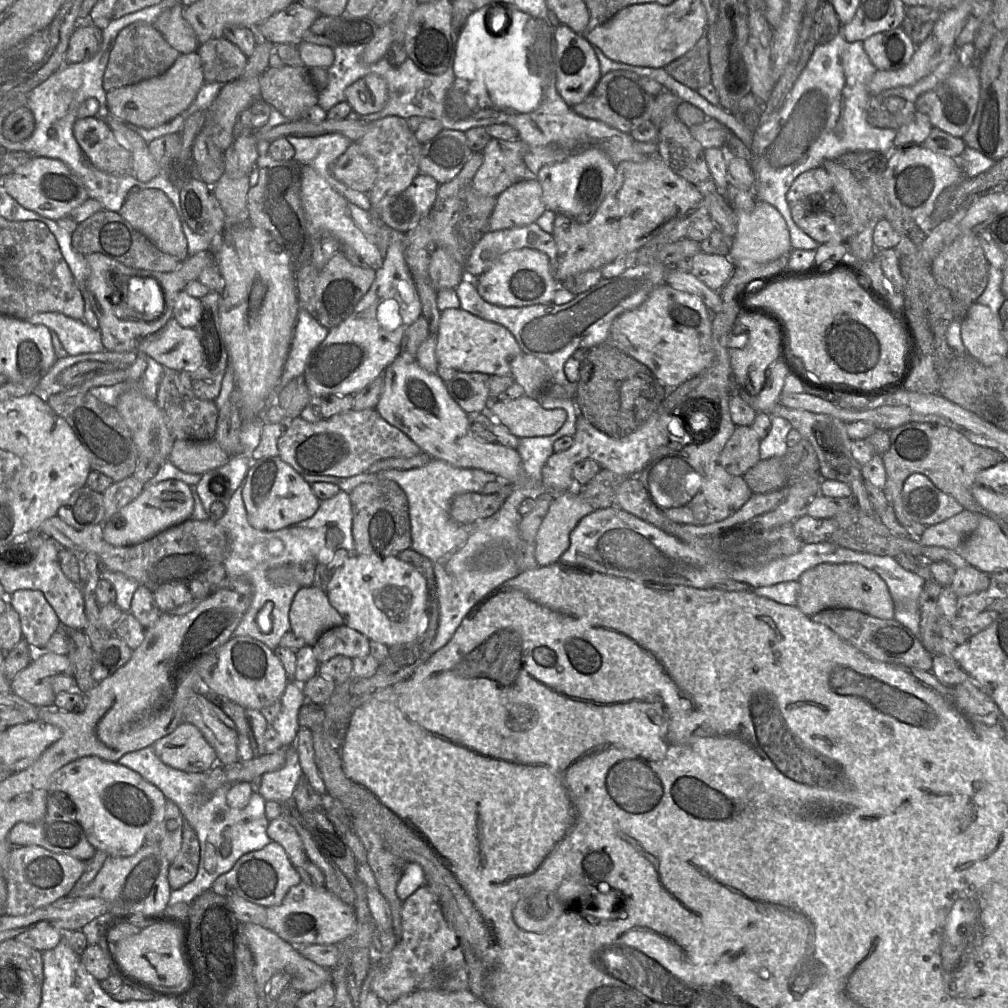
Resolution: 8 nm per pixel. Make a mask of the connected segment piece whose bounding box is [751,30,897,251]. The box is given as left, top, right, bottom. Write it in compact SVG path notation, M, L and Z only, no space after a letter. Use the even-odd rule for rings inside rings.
M842 30L838 32L838 34L828 43L826 44L816 44L816 47L814 49L814 52L809 59L807 65L803 69L802 73L800 74L799 78L794 83L792 89L790 90L788 96L786 97L783 104L774 112L772 113L766 113L764 104L762 109L760 110L759 114L759 124L757 127L753 130L753 144L751 147L752 153L753 153L753 159L751 161L751 167L753 169L754 175L755 175L755 184L754 184L754 193L758 201L767 202L773 207L775 207L779 213L782 215L783 219L785 220L789 234L790 234L790 240L791 240L791 246L792 249L801 249L801 250L814 250L821 245L809 236L807 236L794 222L792 216L791 216L791 205L788 203L786 199L786 194L793 183L793 181L796 179L797 176L799 176L801 173L808 171L810 169L816 168L821 166L825 161L827 160L837 160L841 155L848 153L848 152L854 152L854 151L878 151L883 154L890 154L894 149L894 140L897 135L897 129L889 129L889 128L880 128L873 126L867 122L867 106L871 99L871 95L868 92L868 84L873 77L874 73L877 71L877 69L874 67L872 62L869 59L869 56L867 55L864 46L863 41L855 41L855 42L848 42L846 41L844 34Z

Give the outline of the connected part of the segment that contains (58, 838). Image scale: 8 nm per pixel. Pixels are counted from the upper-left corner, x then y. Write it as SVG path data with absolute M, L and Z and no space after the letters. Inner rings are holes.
M62 792L49 793L45 816L35 822L18 822L8 833L8 841L14 846L39 846L58 854L66 854L73 858L87 861L91 859L96 849L89 843L82 826L74 817L74 804L68 796ZM64 801L71 807L72 812L66 812L63 809Z

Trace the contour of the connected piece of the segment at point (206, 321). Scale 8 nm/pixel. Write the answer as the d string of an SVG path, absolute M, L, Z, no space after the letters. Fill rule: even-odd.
M210 291L200 298L202 313L198 323L193 328L202 346L202 362L195 369L182 370L179 377L182 383L196 397L202 400L215 400L221 390L223 377L228 366L228 352L219 323L220 292Z

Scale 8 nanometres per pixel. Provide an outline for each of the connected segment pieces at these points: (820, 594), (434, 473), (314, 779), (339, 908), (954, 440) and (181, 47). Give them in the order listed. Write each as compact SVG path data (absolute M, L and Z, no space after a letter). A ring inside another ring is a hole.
M821 563L808 569L798 579L800 591L797 607L813 616L829 608L855 609L880 619L892 619L895 605L886 582L873 570L858 563Z
M557 398L545 399L540 403L540 405L546 410L564 410L566 412L566 420L561 428L550 436L519 438L516 450L521 457L522 467L524 473L528 477L528 481L523 487L515 487L514 485L512 494L505 500L502 508L488 518L478 519L468 524L457 523L450 516L450 504L452 499L458 494L465 492L480 493L486 483L497 481L497 475L494 473L486 472L481 469L459 468L449 464L446 461L438 459L431 459L425 466L420 468L413 468L409 470L390 469L379 472L383 477L398 483L405 491L409 502L412 536L411 548L417 551L419 554L429 558L433 564L433 572L437 585L439 603L439 623L433 642L424 651L425 653L429 651L430 656L451 640L463 618L475 604L477 604L503 583L520 574L520 569L517 567L518 543L520 542L519 525L522 519L522 515L519 512L519 506L525 498L533 497L536 499L536 496L544 492L538 491L536 486L537 484L541 485L542 469L548 458L554 453L553 444L556 440L562 438L563 436L574 437L578 418L578 408L573 400ZM489 548L493 548L494 552L497 550L499 551L500 565L487 569L476 568L475 561L477 556L482 551L485 551Z
M299 727L294 747L299 755L299 762L303 771L303 776L306 777L318 794L327 797L325 783L315 763L313 733L311 729Z
M301 882L288 891L280 905L266 907L265 927L295 947L337 944L355 932L357 919L354 907L334 893Z
M909 422L889 433L890 447L881 455L887 474L884 493L888 496L897 519L908 531L909 537L918 538L927 527L910 519L903 507L902 488L905 481L913 474L926 476L936 488L952 496L964 509L998 522L975 501L971 490L977 485L977 475L980 471L1006 460L1001 453L978 446L955 429L937 423Z
M177 4L171 9L171 16L163 37L181 54L197 51L200 44L191 25L183 17L184 6Z

